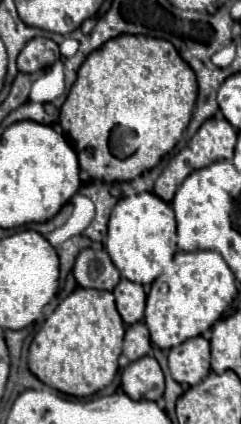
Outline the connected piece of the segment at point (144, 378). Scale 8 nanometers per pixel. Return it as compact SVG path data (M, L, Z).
M140 357L122 371L122 389L134 401L156 401L164 393L164 373L154 357Z

